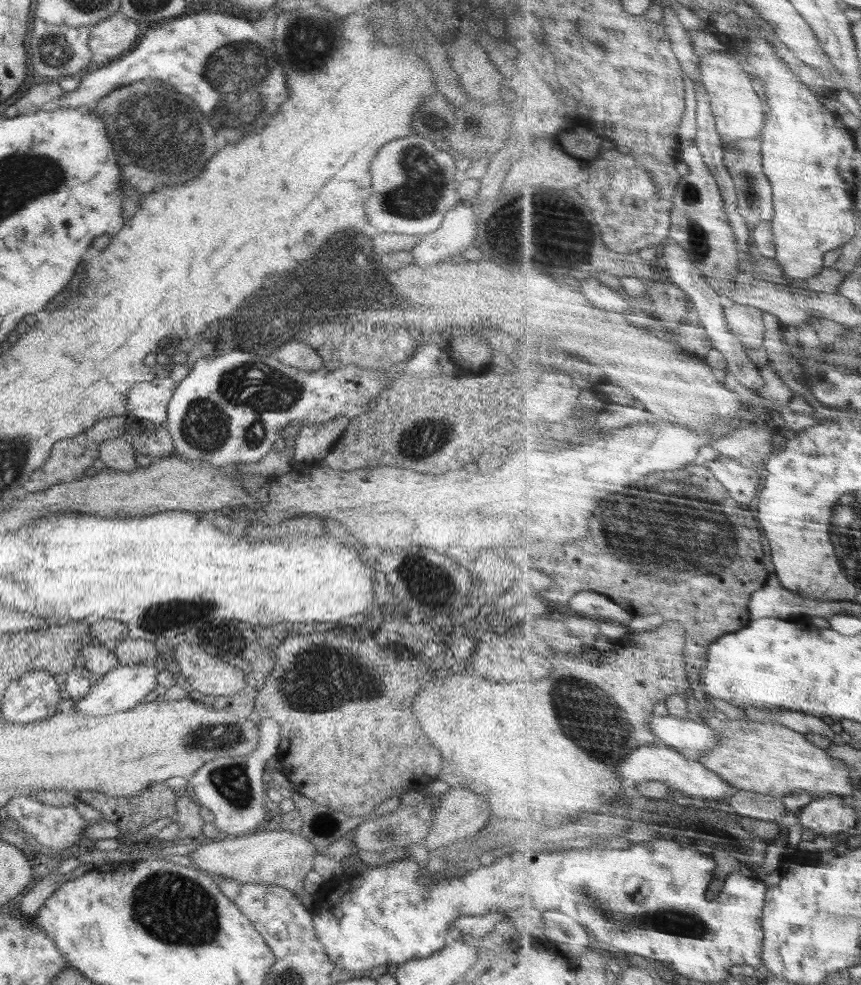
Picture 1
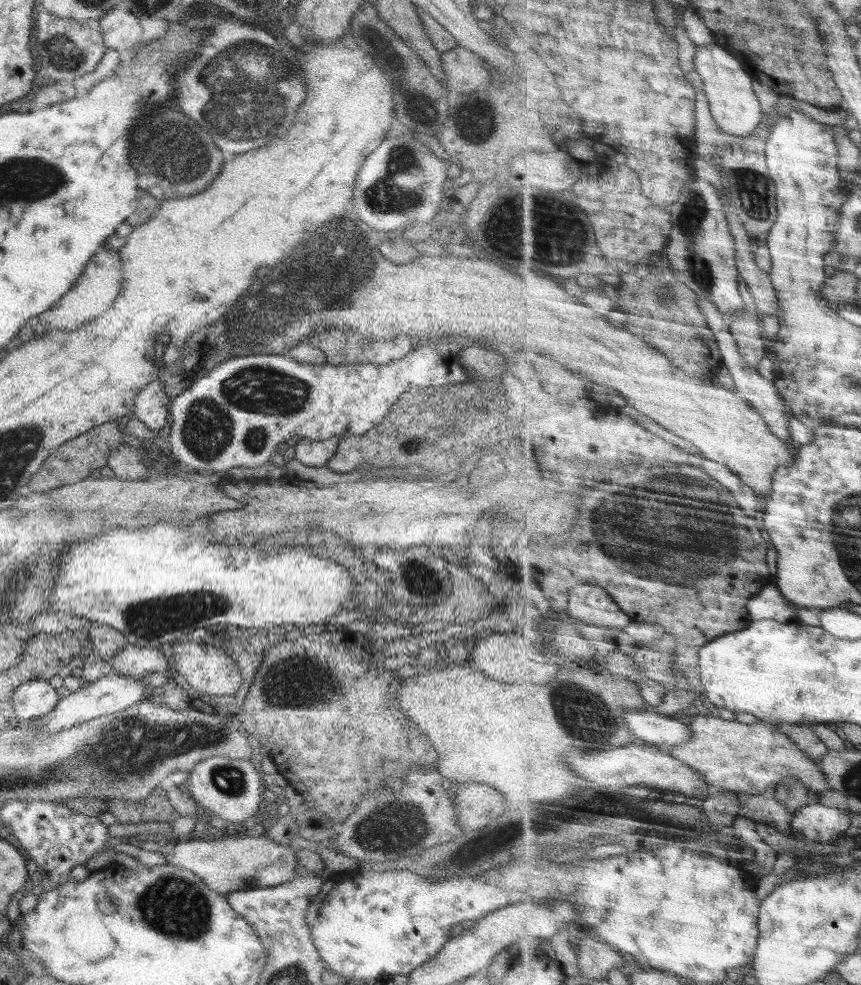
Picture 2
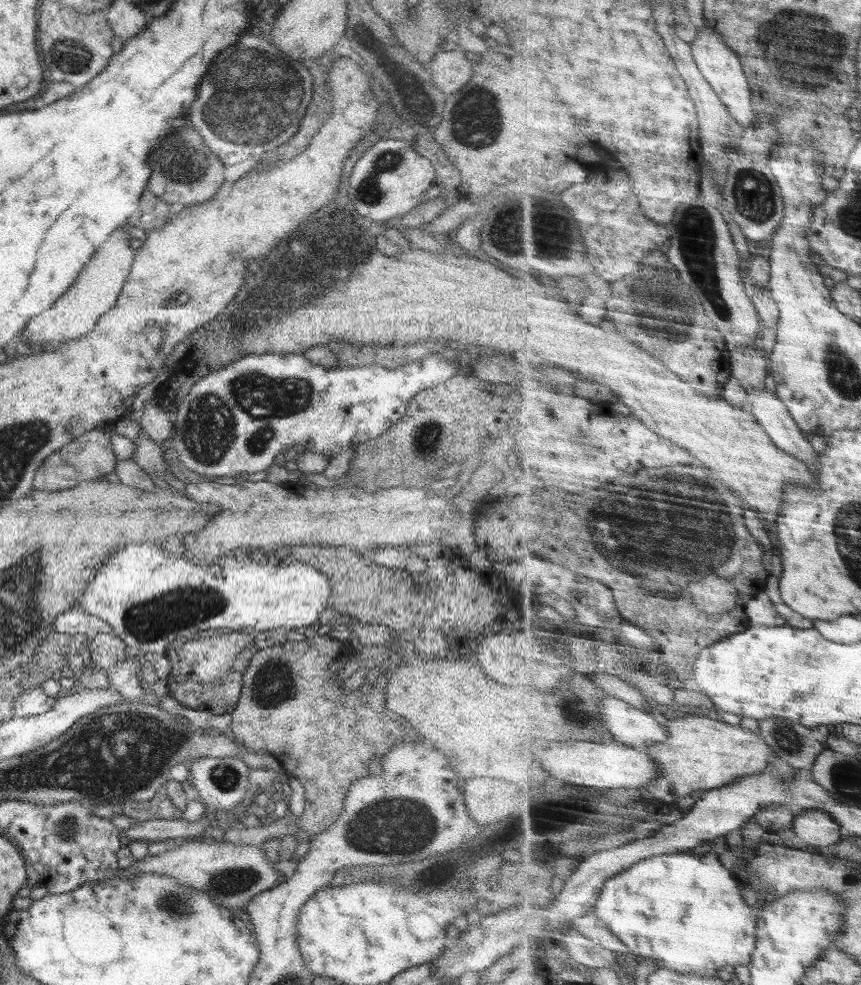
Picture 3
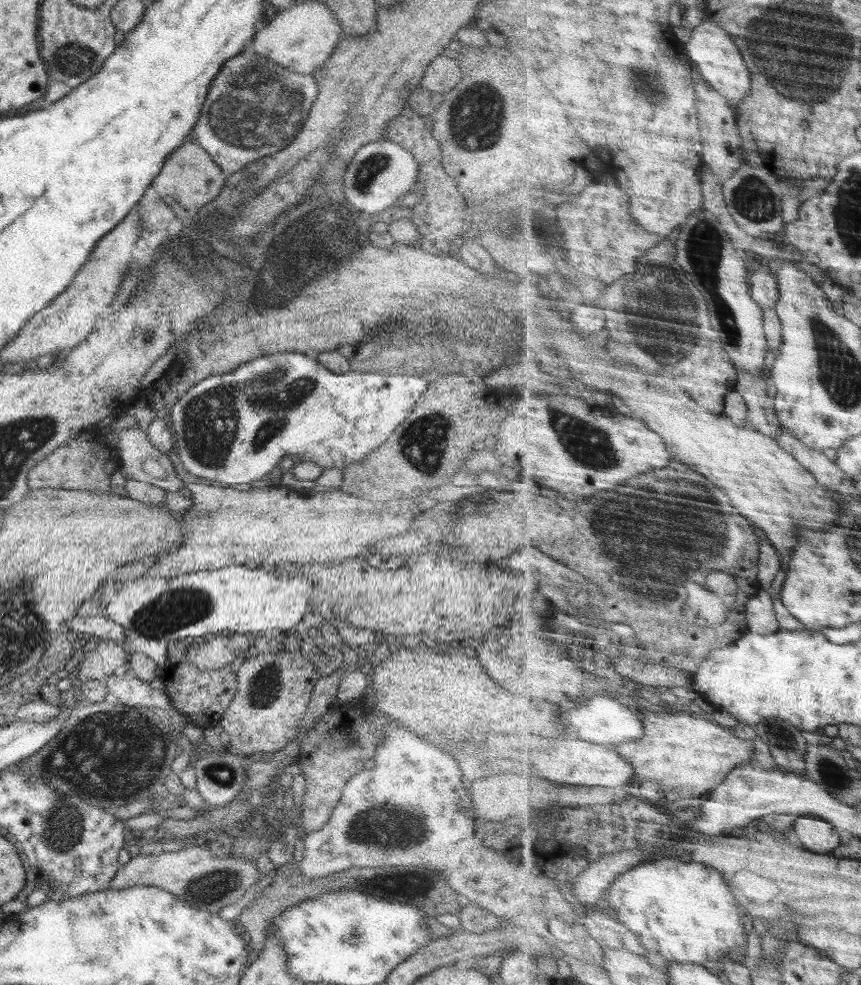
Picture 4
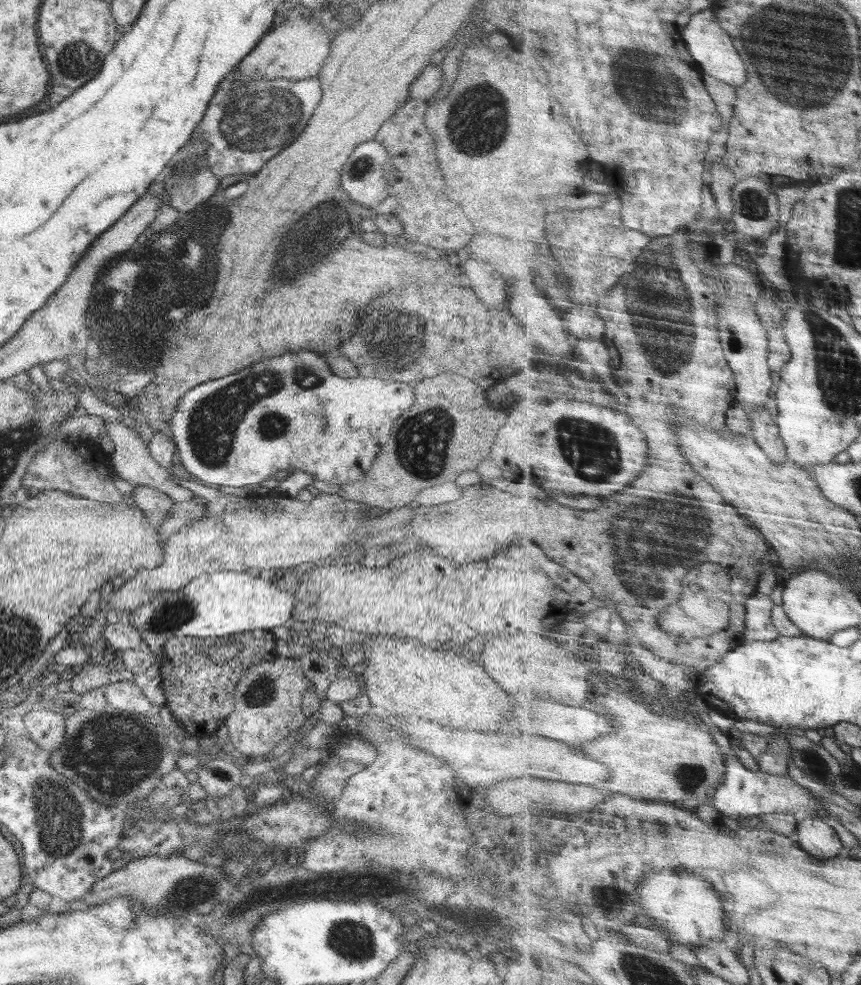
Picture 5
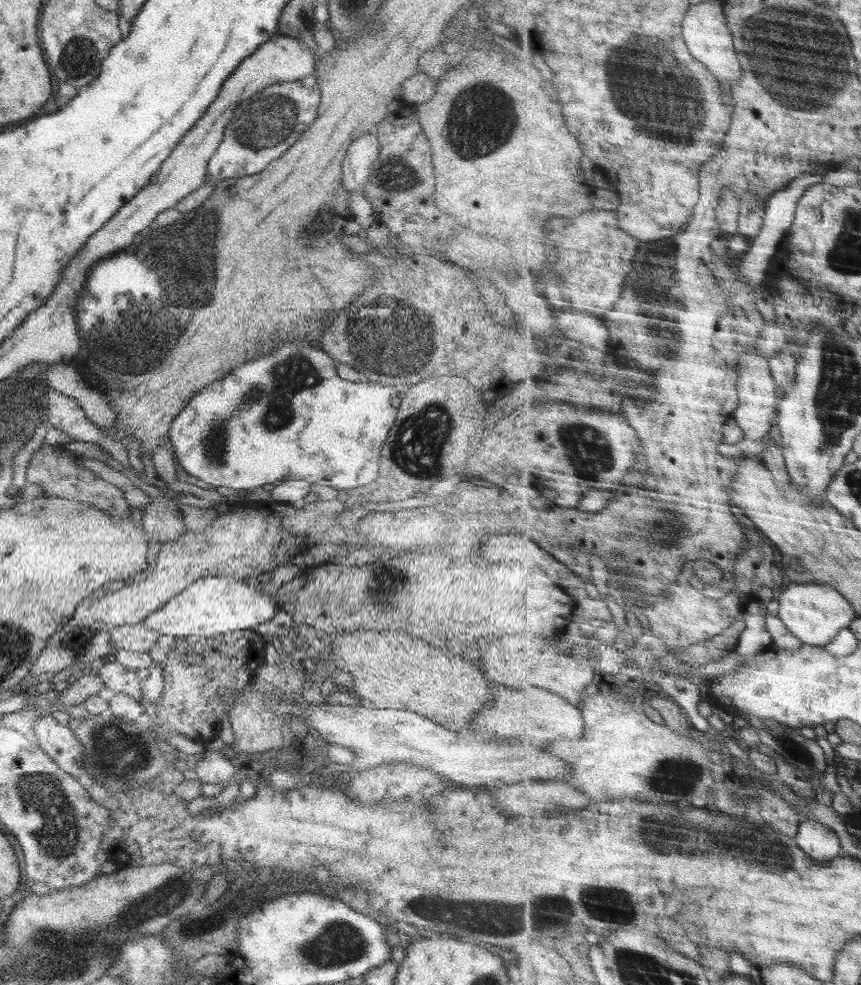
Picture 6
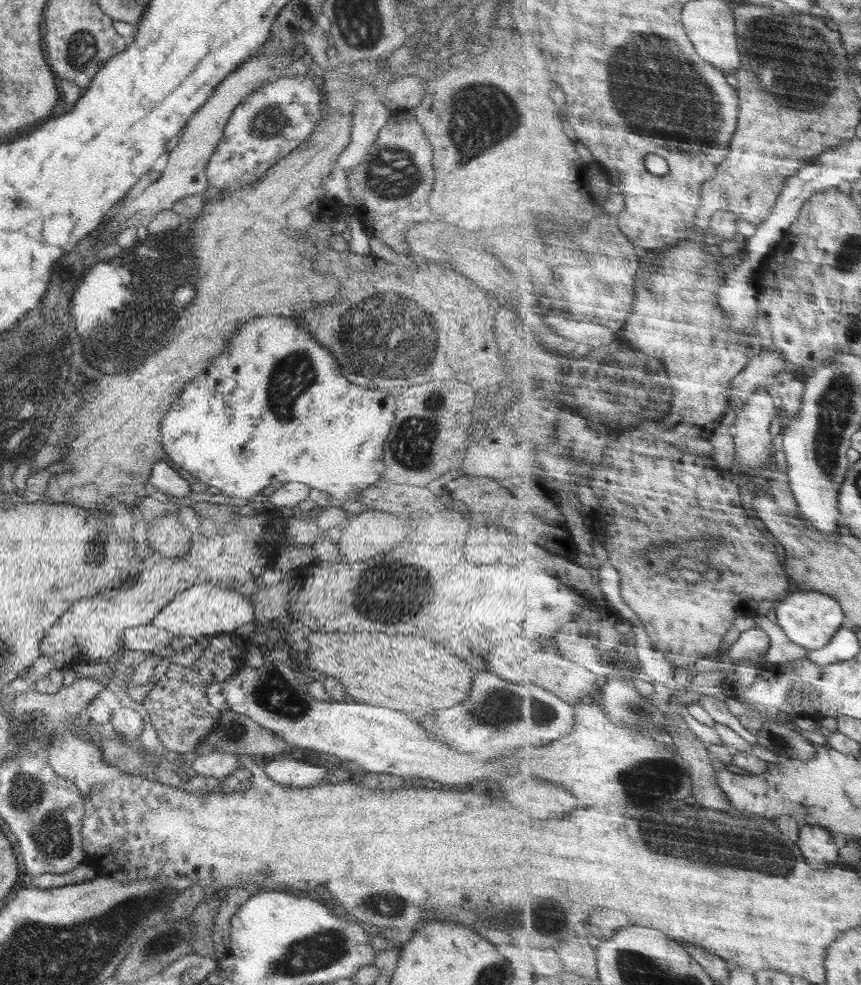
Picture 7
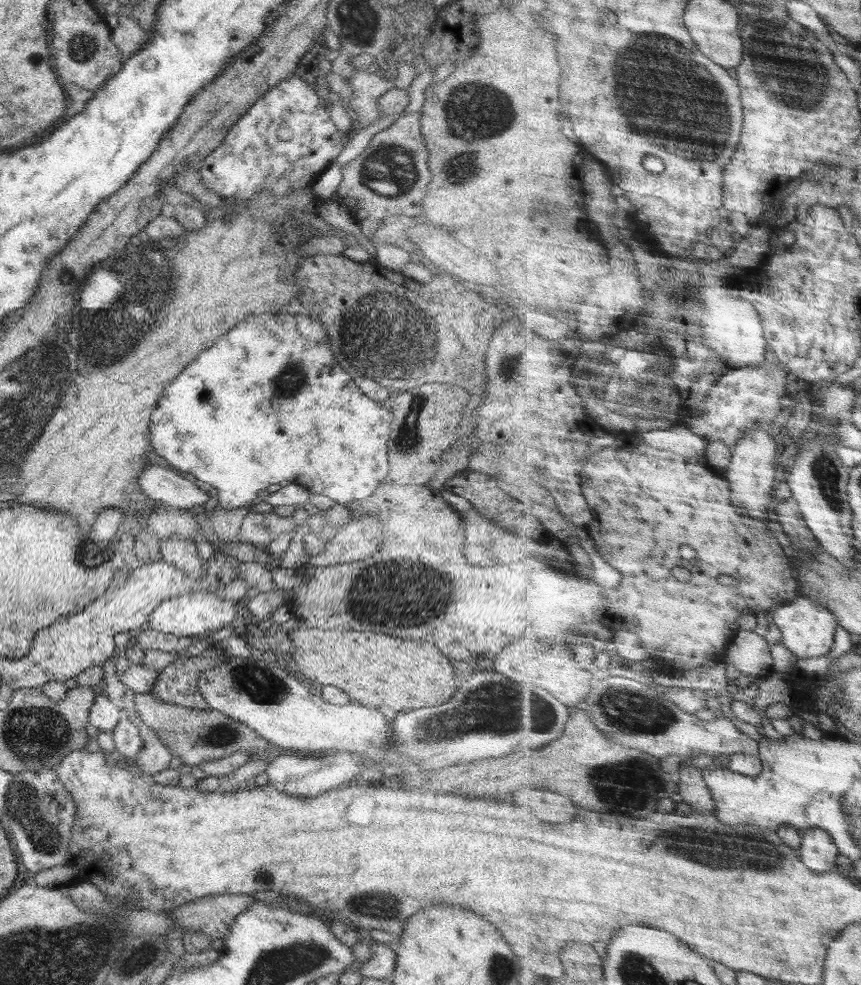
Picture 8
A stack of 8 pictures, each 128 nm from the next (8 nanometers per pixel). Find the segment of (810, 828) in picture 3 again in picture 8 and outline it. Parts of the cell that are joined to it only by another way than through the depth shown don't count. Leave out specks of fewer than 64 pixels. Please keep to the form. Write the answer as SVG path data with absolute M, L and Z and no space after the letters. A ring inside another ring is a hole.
M814 828L804 832L802 848L804 852L800 856L812 870L830 872L838 866L841 851L827 830Z

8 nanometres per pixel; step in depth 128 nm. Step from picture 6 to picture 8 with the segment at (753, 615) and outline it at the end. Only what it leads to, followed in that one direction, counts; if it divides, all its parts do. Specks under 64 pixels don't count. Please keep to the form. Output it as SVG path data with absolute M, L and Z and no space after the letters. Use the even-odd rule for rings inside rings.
M740 630L729 646L726 663L762 679L773 671L772 645L755 631Z

